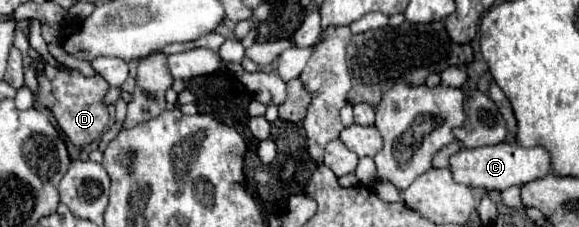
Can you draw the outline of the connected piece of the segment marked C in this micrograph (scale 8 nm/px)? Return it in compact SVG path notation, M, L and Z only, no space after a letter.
M499 143L493 147L477 147L477 149L461 149L451 155L449 169L453 173L453 181L467 187L483 187L487 191L507 189L511 185L525 185L533 179L545 177L551 171L549 153L543 147L521 147L517 143Z

